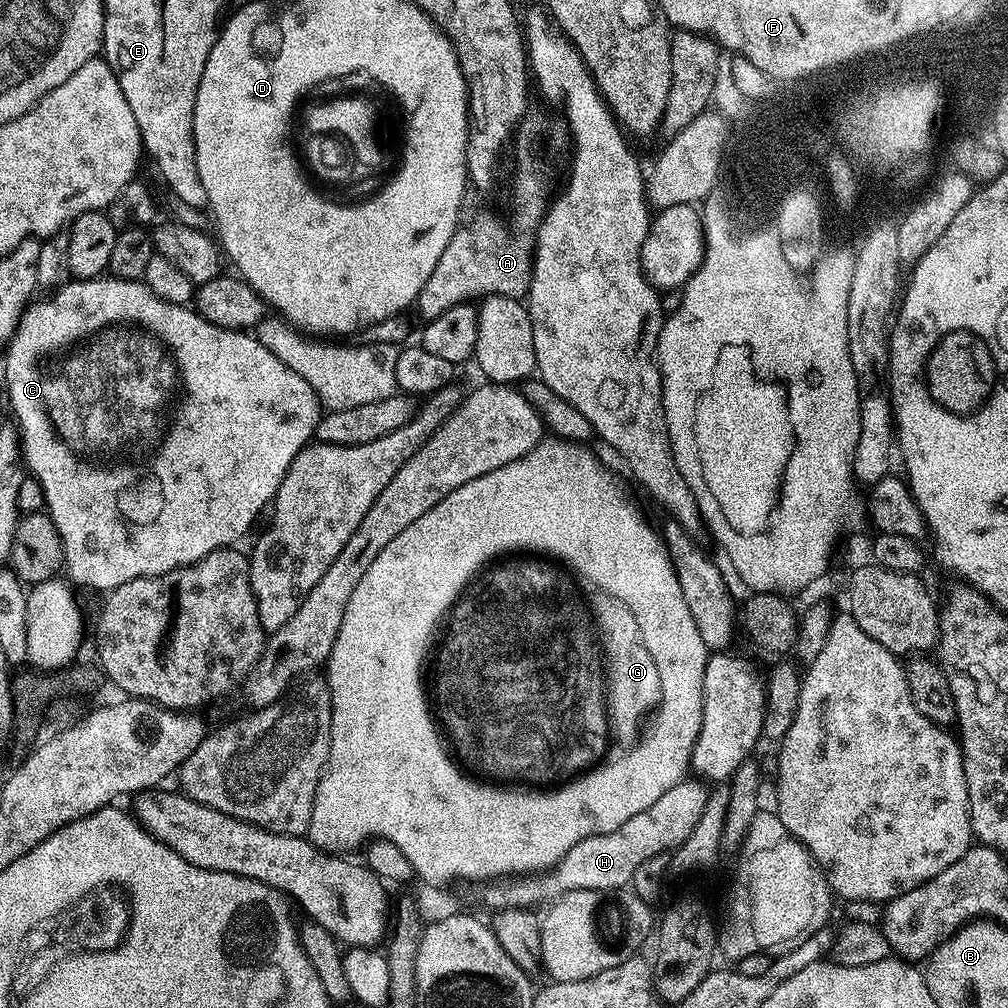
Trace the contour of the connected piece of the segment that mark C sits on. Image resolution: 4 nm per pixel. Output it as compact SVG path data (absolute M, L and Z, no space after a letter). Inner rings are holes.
M72 278L61 284L51 294L45 296L48 296L45 300L37 299L35 302L29 303L28 307L24 309L24 315L20 317L20 325L16 328L12 341L8 343L7 348L3 349L4 384L8 387L8 404L12 407L13 417L11 416L11 419L18 425L20 433L23 463L25 465L28 463L28 468L32 471L29 472L31 479L38 481L42 486L44 491L44 508L47 511L48 517L54 522L54 526L64 543L66 572L69 572L84 588L111 590L122 586L126 582L130 582L134 578L162 576L166 572L175 571L176 568L186 568L189 564L206 558L206 554L210 554L215 548L235 545L237 543L235 540L242 539L251 530L252 523L260 516L260 511L267 504L269 507L275 501L280 482L288 473L289 466L294 462L296 455L308 447L310 441L315 437L316 427L322 415L322 405L320 399L314 394L310 382L306 382L306 378L294 374L294 370L290 370L290 366L283 364L273 352L266 350L266 346L262 346L262 342L258 342L255 335L249 334L244 330L219 328L216 324L211 324L205 316L201 316L199 312L191 307L182 304L171 304L162 298L158 298L139 280L117 280L115 278L77 280Z

